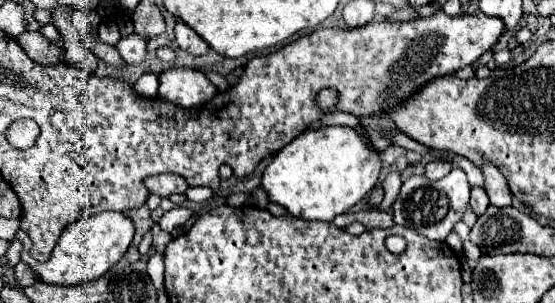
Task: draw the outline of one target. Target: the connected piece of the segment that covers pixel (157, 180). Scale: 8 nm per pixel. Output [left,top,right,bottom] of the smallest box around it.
[145,173,187,197]

